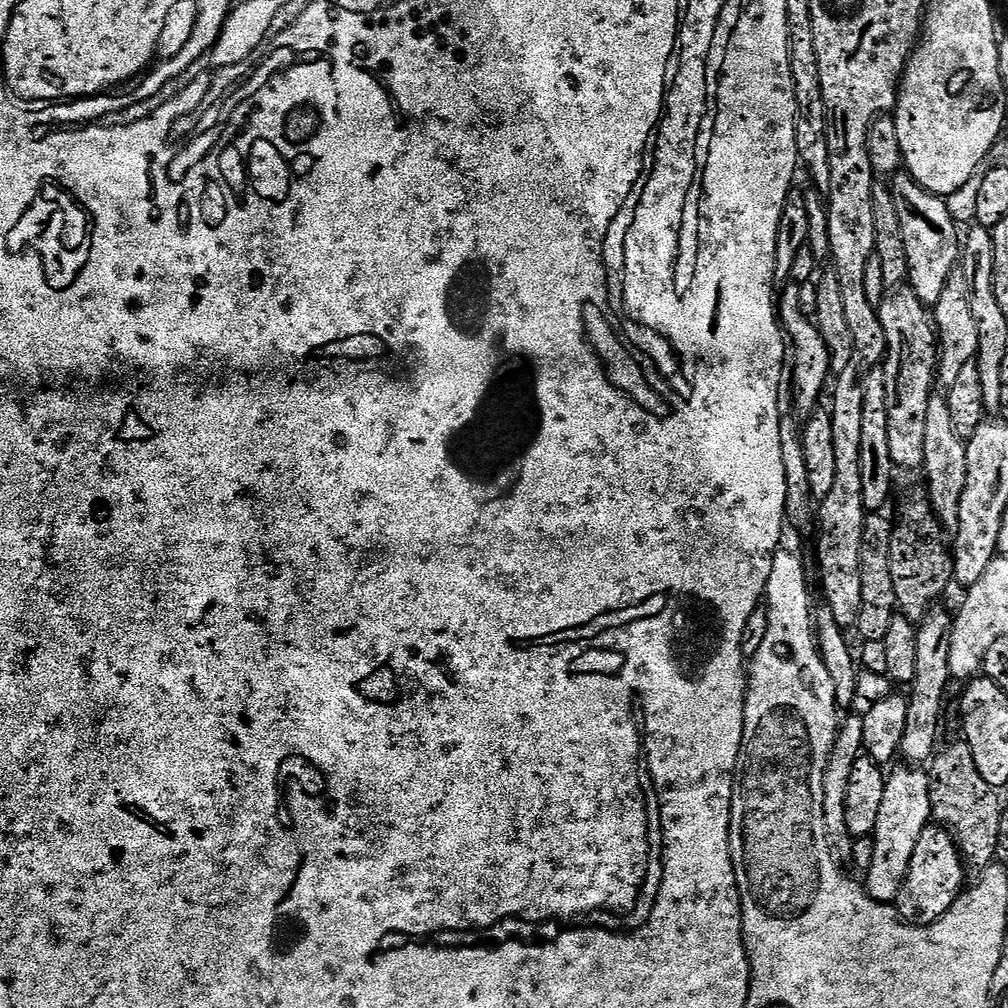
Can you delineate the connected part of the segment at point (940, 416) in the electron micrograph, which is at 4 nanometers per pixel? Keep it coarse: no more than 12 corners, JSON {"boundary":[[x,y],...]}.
{"boundary":[[929,397],[922,475],[945,533],[966,488],[966,444],[947,399]]}

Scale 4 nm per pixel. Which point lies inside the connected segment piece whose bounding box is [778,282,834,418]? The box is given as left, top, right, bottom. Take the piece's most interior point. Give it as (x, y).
(811, 363)

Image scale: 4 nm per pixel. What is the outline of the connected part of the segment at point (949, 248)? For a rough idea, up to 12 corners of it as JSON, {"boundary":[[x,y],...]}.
{"boundary":[[915,180],[891,185],[907,283],[942,298],[962,252],[945,197]]}

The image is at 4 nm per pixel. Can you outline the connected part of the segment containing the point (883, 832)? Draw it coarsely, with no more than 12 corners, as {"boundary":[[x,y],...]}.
{"boundary":[[929,773],[884,781],[866,891],[895,901],[933,819]]}

